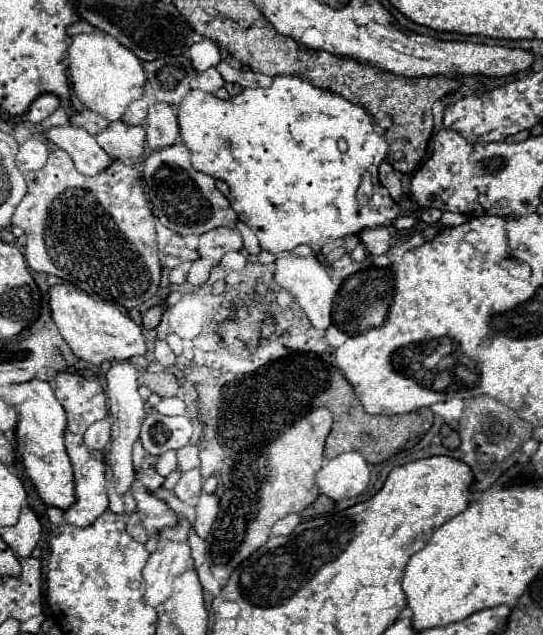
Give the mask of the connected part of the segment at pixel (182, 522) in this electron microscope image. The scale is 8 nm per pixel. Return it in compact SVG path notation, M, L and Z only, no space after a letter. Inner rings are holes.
M178 517L176 525L168 525L168 529L160 529L158 545L150 553L150 559L142 569L142 577L144 577L144 583L146 583L146 603L148 605L156 607L164 599L168 599L170 593L172 593L174 579L188 571L188 559L190 559L188 535L190 535L190 527L192 527L192 523L186 517Z

